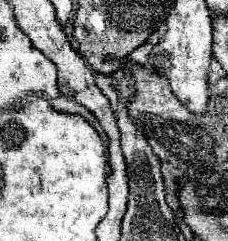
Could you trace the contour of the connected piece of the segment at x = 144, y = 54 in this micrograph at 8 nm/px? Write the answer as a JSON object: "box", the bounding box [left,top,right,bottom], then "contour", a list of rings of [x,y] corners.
{"box":[127,32,159,64],"contour":[[[155,32],[155,34],[151,34],[151,38],[147,38],[147,42],[143,44],[143,46],[139,46],[139,48],[135,48],[129,56],[127,56],[127,60],[131,60],[133,64],[147,64],[147,60],[149,60],[149,52],[151,52],[151,48],[159,42],[159,32]]]}

